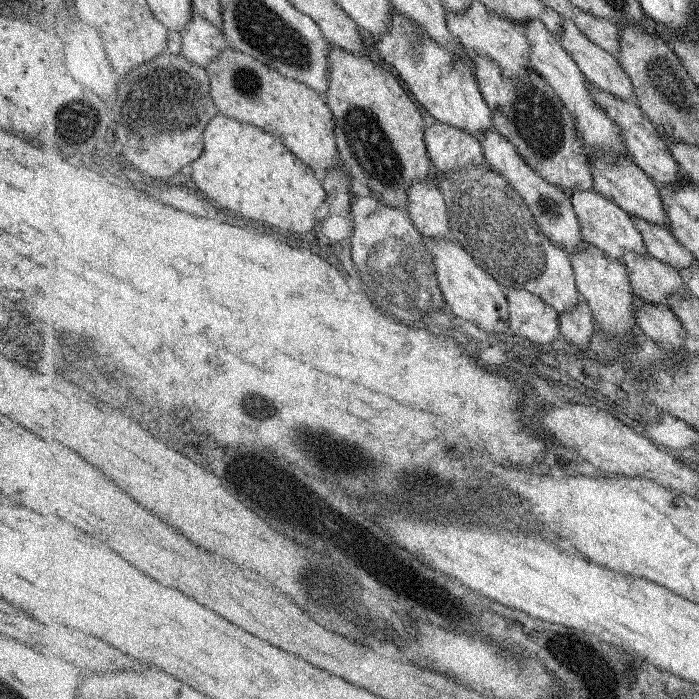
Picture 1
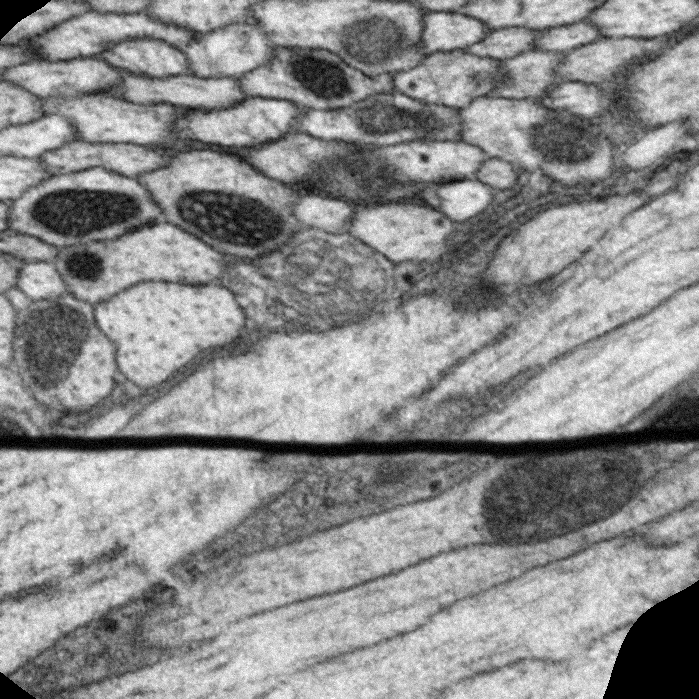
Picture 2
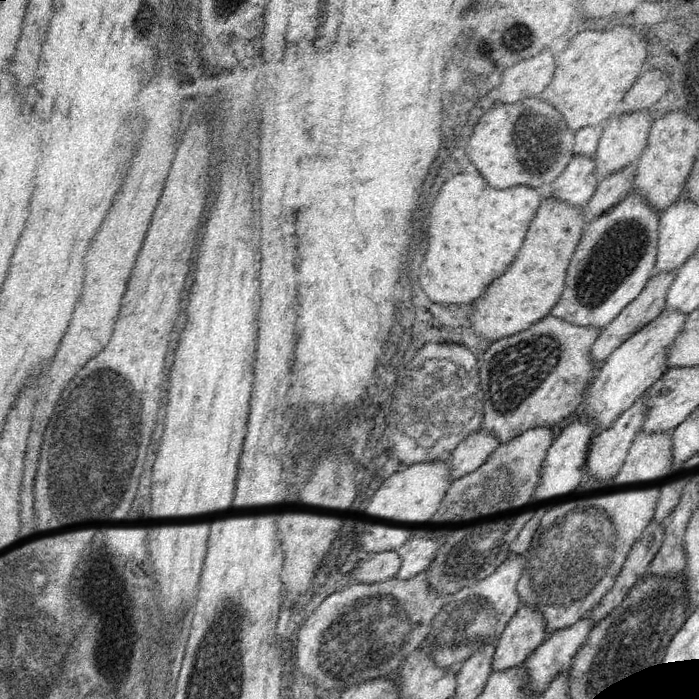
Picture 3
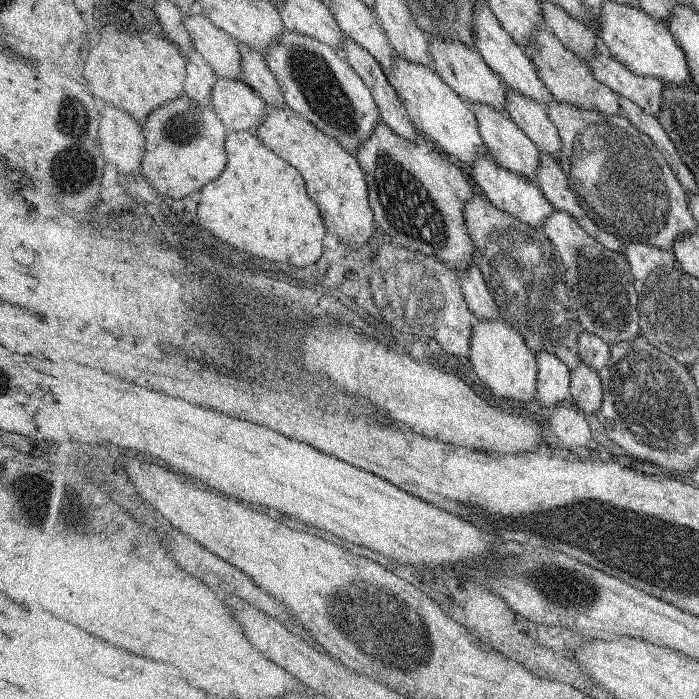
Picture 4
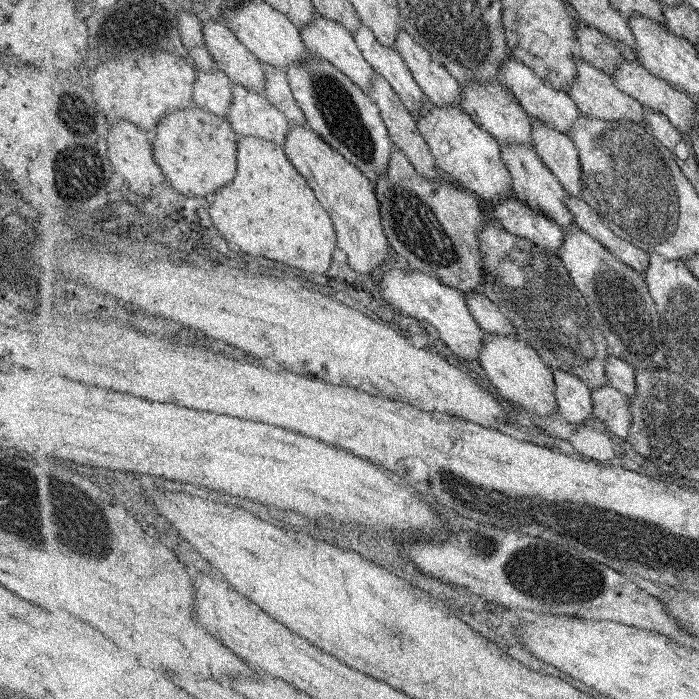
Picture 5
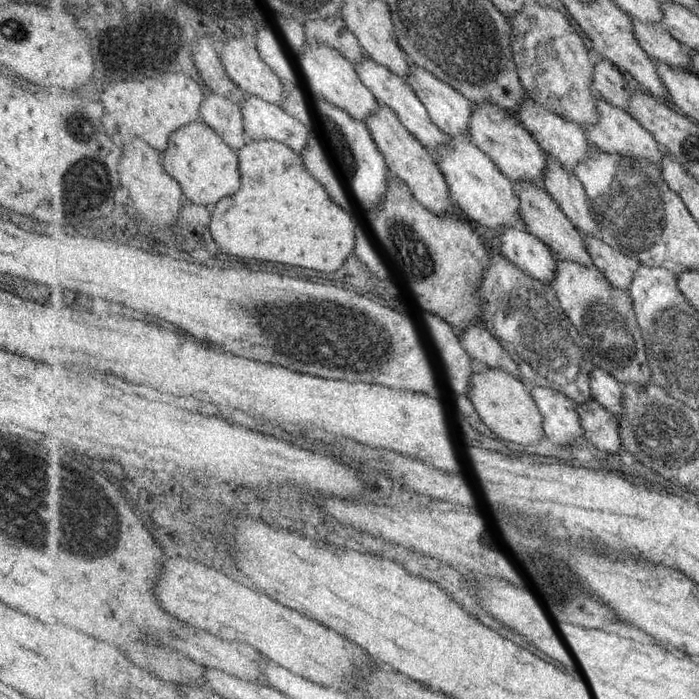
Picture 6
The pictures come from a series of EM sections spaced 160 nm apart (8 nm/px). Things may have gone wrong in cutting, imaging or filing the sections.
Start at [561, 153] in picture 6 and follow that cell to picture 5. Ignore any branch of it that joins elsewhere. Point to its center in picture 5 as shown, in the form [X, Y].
[555, 106]

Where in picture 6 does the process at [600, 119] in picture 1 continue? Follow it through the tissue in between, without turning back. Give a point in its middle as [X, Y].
[636, 211]

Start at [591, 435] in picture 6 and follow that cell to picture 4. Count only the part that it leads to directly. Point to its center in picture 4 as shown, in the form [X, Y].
[587, 391]

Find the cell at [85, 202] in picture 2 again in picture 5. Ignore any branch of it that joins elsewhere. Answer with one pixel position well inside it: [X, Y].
[349, 120]

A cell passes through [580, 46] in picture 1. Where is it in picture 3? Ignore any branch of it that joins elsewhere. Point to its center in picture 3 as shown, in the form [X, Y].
[639, 562]

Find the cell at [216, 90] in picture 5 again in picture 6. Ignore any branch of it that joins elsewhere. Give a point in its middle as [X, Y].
[225, 116]

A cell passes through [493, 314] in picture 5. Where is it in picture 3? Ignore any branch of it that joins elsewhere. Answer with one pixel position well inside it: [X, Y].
[472, 453]

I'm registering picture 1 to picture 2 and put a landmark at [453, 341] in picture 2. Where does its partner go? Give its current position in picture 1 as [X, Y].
[432, 415]

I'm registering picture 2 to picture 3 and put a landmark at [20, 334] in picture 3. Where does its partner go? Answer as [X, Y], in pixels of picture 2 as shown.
[519, 616]

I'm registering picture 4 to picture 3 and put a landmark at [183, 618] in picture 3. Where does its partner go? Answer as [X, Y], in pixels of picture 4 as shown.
[588, 573]

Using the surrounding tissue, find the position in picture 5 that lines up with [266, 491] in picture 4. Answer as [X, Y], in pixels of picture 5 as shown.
[268, 493]

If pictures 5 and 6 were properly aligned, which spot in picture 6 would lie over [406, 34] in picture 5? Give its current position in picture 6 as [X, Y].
[395, 31]

